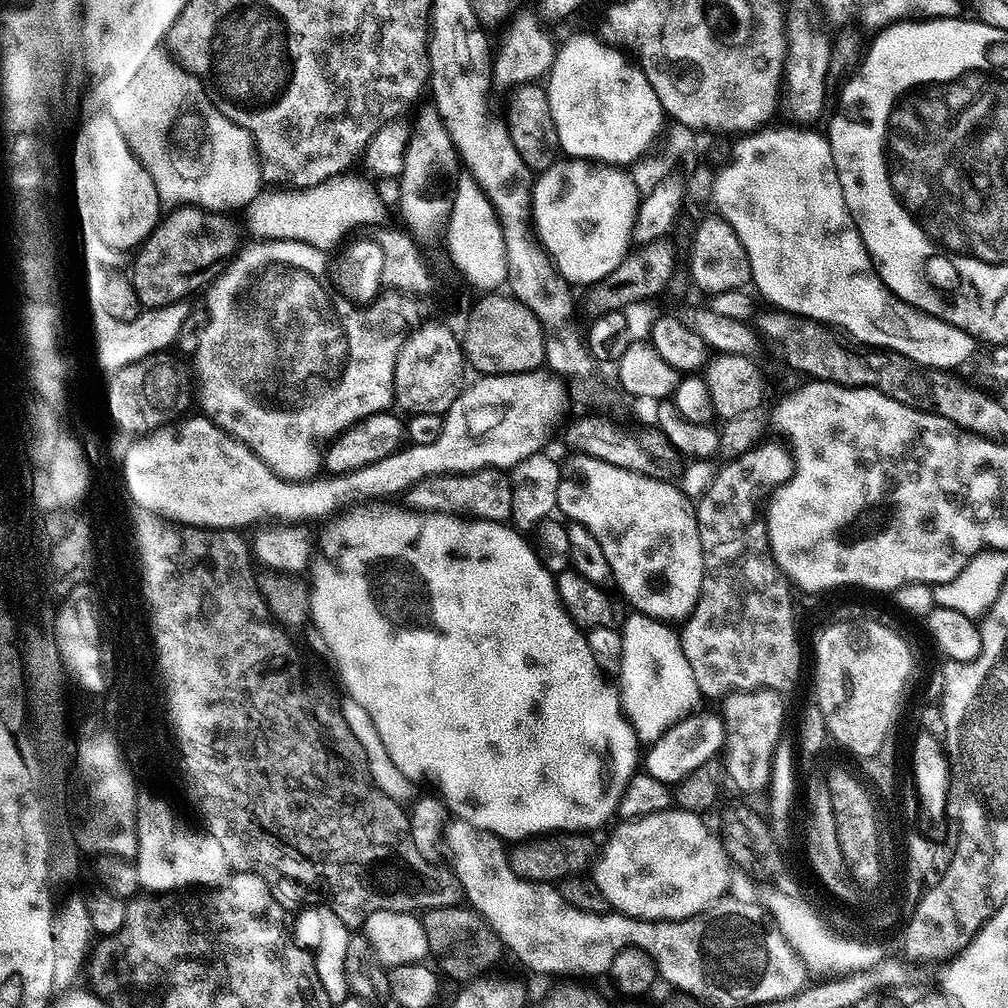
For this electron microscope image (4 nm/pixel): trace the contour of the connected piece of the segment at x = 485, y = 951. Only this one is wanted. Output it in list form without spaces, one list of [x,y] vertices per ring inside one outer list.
[[[468,906],[430,908],[423,913],[428,951],[440,963],[439,971],[459,982],[467,982],[491,973],[500,960],[500,936],[479,912]]]

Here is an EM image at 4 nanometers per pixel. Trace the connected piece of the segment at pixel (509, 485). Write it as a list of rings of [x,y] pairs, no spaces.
[[[489,467],[477,472],[429,476],[428,479],[418,481],[406,492],[407,503],[417,510],[447,510],[458,516],[501,522],[512,519],[513,497],[514,484],[509,473]]]

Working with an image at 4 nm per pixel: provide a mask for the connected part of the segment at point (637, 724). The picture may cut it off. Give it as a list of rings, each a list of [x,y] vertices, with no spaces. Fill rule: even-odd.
[[[632,610],[625,615],[619,630],[622,638],[622,666],[618,673],[620,711],[634,730],[637,741],[647,746],[662,738],[670,726],[693,715],[702,697],[675,627]]]

